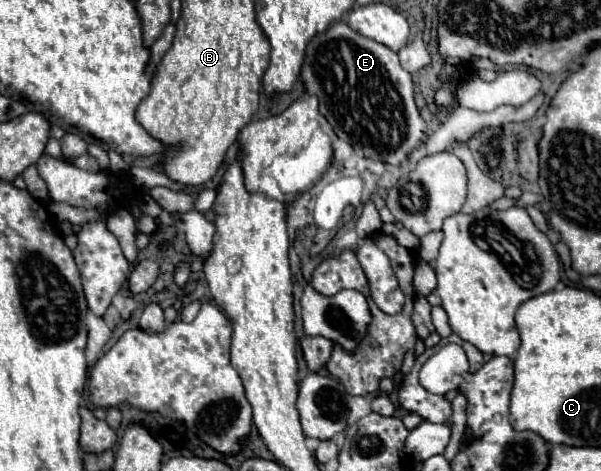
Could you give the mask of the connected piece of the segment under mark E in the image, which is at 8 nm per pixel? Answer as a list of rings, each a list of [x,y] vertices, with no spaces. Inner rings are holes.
[[[335,22],[327,32],[317,34],[309,42],[307,58],[301,68],[301,78],[307,86],[307,92],[319,98],[319,110],[329,120],[335,134],[341,140],[349,142],[357,152],[363,152],[363,156],[371,160],[381,160],[391,166],[399,166],[407,162],[407,156],[415,148],[419,148],[419,144],[423,144],[427,124],[415,104],[411,74],[401,68],[399,56],[393,50],[377,44],[375,40],[363,38],[347,24]]]

